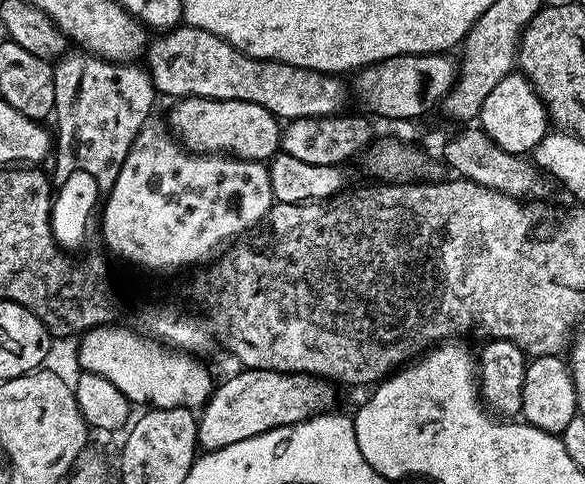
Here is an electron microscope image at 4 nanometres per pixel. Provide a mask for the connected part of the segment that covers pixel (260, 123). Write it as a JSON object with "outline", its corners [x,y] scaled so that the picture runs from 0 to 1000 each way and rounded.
{"outline":[[[313,200],[294,225],[292,238],[299,244],[297,269],[304,285],[328,314],[333,316],[386,316],[410,329],[441,329],[462,333],[470,326],[480,304],[480,254],[460,225],[446,225],[446,217],[432,217],[432,209],[378,209],[376,205],[352,205],[350,200]]]}

